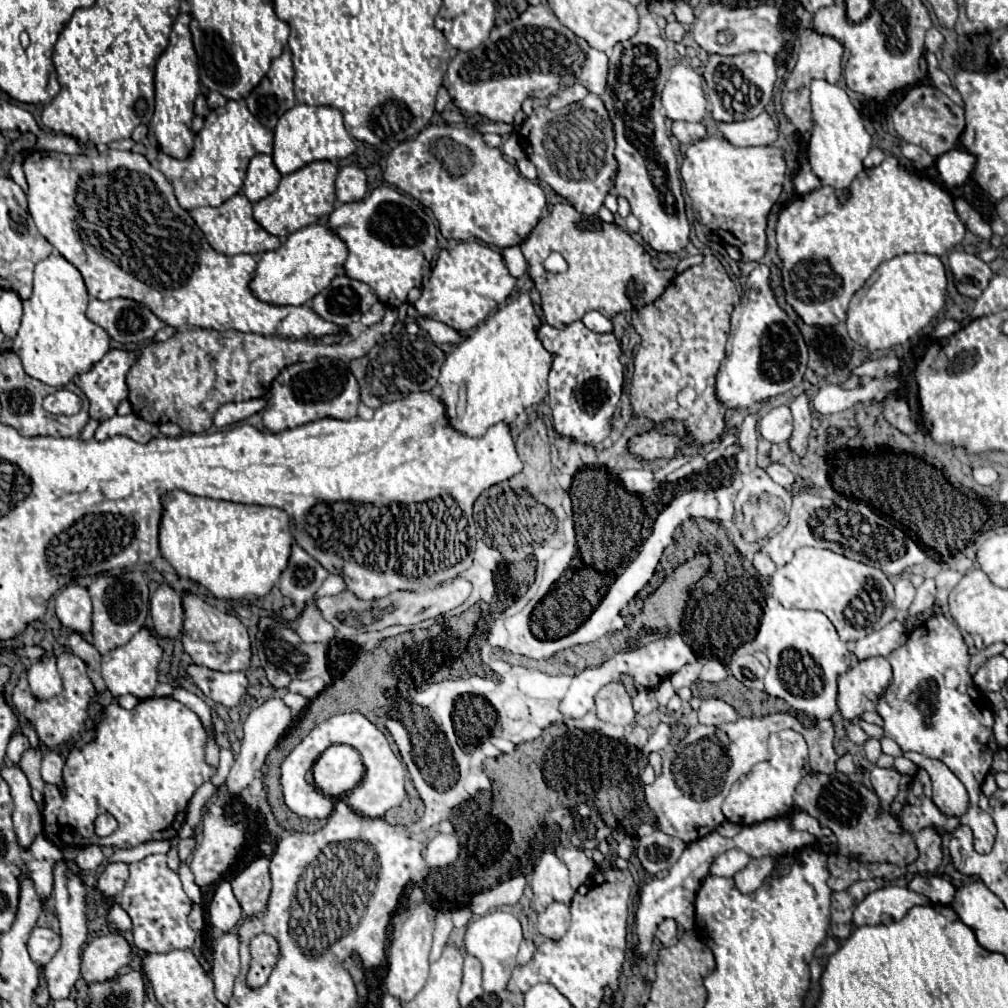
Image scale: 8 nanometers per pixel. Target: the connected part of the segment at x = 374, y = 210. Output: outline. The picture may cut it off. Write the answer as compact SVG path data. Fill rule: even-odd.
M381 185L373 189L365 199L357 203L347 203L337 207L331 215L327 225L337 231L337 235L345 241L349 247L349 257L345 261L345 275L357 281L367 283L379 297L379 301L385 307L399 307L407 301L407 293L413 287L421 287L423 275L431 271L431 255L435 255L437 249L437 229L433 225L433 219L425 213L425 207L421 203L415 203L411 197L399 193L397 189L389 185Z

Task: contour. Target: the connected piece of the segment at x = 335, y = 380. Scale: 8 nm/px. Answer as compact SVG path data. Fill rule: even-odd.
M319 357L309 363L295 363L283 369L273 381L271 399L263 411L263 425L269 431L277 433L323 417L353 419L357 417L359 401L359 383L355 381L355 375L347 363L327 357Z

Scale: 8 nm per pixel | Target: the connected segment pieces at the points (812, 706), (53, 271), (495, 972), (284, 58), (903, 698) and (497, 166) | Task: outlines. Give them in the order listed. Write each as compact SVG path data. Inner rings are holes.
M769 595L761 627L751 645L755 651L763 651L771 661L765 677L765 691L769 695L817 719L829 719L837 711L837 677L849 669L851 653L821 611L785 609Z
M51 253L45 261L35 265L33 295L29 301L23 301L23 319L13 343L13 351L21 357L23 369L29 377L39 379L41 383L51 387L65 387L69 381L73 381L75 375L89 371L109 351L111 338L107 331L85 317L87 301L89 297L81 273L63 255Z
M493 911L489 915L483 915L467 925L465 931L465 949L469 955L477 957L483 965L483 989L487 993L501 993L507 989L507 983L511 979L511 973L515 969L515 957L519 951L519 945L523 941L521 923L515 915L507 911Z
M289 51L271 63L271 71L245 101L257 121L271 131L275 129L279 117L297 105L293 97L293 65Z
M943 615L927 619L923 625L915 627L905 645L889 653L887 661L893 667L893 681L879 699L877 713L883 717L885 737L893 739L901 751L917 751L927 757L941 759L965 785L971 805L961 817L947 817L935 803L929 775L918 770L911 783L911 793L907 805L899 813L903 829L917 833L927 825L935 825L941 833L953 831L959 825L969 825L975 835L975 849L979 853L989 853L995 841L997 827L991 815L979 809L979 787L989 775L991 759L999 749L993 737L993 713L983 705L983 695L969 679L969 647L963 633L953 621Z
M429 125L429 127L425 127L419 137L407 139L407 141L399 143L399 145L389 153L389 159L387 159L387 167L385 167L385 171L383 171L383 177L385 177L385 181L387 181L389 185L395 185L395 187L397 187L399 191L403 191L403 193L411 193L411 197L415 197L415 199L421 201L427 209L431 209L433 215L435 215L437 221L439 221L441 235L443 235L445 239L455 239L455 241L481 239L483 243L487 243L487 245L497 245L497 247L501 247L501 249L503 249L503 247L511 247L511 245L521 245L521 243L527 239L527 235L535 229L535 225L537 225L537 221L539 221L539 217L541 217L541 213L543 213L543 207L545 207L545 193L543 193L543 189L541 189L537 183L525 179L525 177L503 157L503 153L501 153L497 147L485 145L483 135L481 135L479 131L475 131L475 129L469 129L469 127L453 127L453 125ZM429 145L431 145L431 153L441 161L441 165L443 165L449 173L443 171L443 167L439 165L439 161L427 151Z

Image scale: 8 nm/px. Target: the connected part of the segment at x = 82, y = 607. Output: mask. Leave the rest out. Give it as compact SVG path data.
M69 583L67 587L63 587L55 597L55 613L65 627L81 635L89 635L91 633L91 597L87 587L79 583Z

